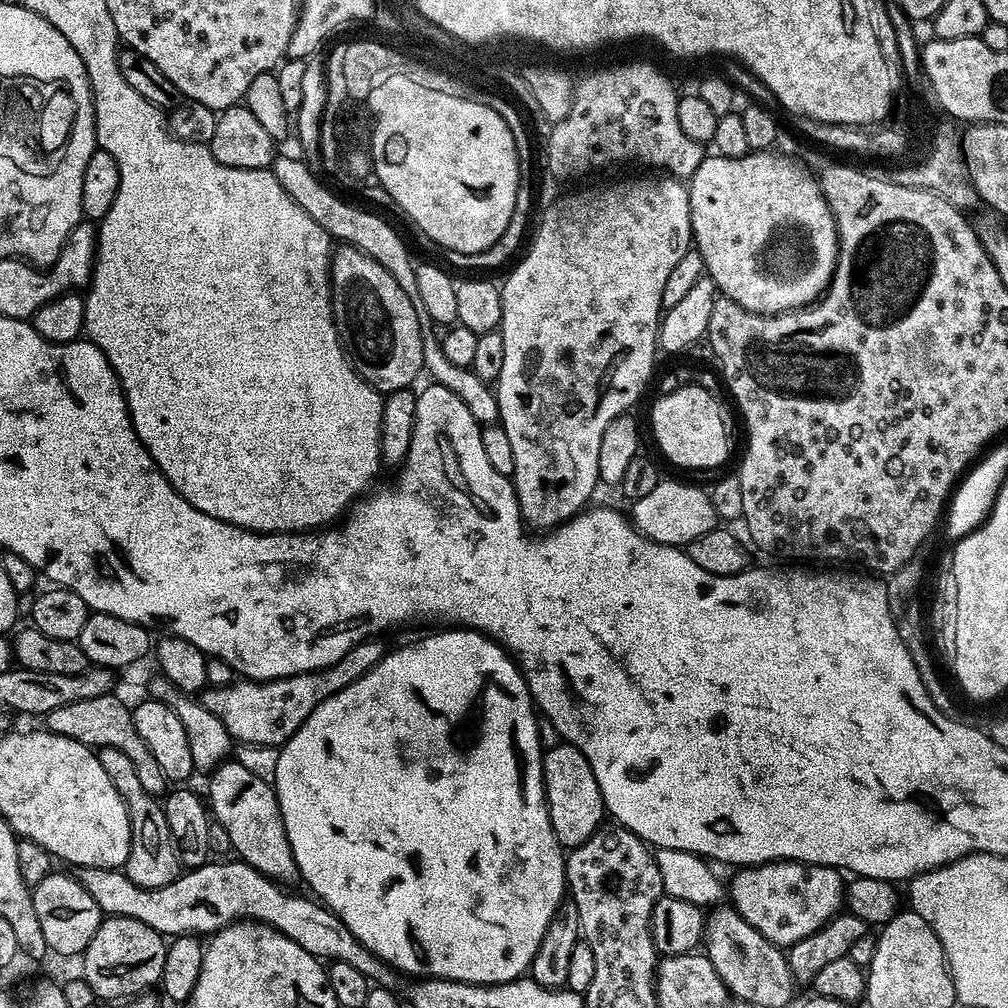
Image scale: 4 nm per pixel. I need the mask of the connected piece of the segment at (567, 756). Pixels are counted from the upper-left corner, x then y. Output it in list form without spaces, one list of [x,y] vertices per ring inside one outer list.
[[[556,742],[549,752],[545,751],[542,763],[548,813],[560,847],[571,850],[582,846],[606,820],[602,790],[598,790],[598,778],[594,778],[594,770],[590,770],[590,762],[586,762],[584,755],[567,742]]]

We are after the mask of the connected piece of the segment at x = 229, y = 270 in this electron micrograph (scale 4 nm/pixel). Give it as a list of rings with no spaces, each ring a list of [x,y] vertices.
[[[122,70],[117,72],[92,72],[88,75],[88,85],[92,87],[92,105],[96,115],[96,143],[99,151],[110,154],[114,162],[118,162],[118,198],[114,198],[114,206],[110,206],[110,214],[99,221],[98,235],[96,237],[96,258],[92,266],[90,283],[86,288],[84,299],[84,332],[87,339],[96,344],[106,354],[110,366],[116,371],[120,380],[120,386],[124,390],[124,401],[128,404],[128,414],[132,417],[132,428],[140,439],[144,449],[150,454],[152,461],[160,468],[161,474],[170,482],[170,486],[190,506],[210,514],[214,518],[224,520],[227,524],[233,524],[239,528],[246,528],[249,532],[307,532],[309,530],[320,530],[333,522],[339,521],[349,511],[350,506],[357,503],[358,498],[363,497],[368,486],[362,482],[344,496],[344,476],[364,476],[368,472],[368,460],[380,460],[380,427],[382,426],[382,410],[384,409],[384,396],[377,388],[365,382],[363,378],[352,369],[351,364],[345,362],[343,348],[340,347],[340,336],[336,333],[336,325],[332,323],[332,290],[328,282],[328,265],[334,251],[334,241],[326,229],[318,226],[286,190],[278,182],[278,178],[268,168],[255,168],[254,170],[242,170],[234,166],[222,166],[214,158],[211,147],[207,144],[195,144],[190,141],[176,139],[169,132],[166,116],[161,109],[154,108],[148,101],[144,101],[141,94],[136,94],[126,79],[122,76]]]

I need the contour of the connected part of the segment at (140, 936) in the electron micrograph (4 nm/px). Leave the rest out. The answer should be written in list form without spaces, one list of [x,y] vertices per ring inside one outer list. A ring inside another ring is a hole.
[[[109,916],[101,919],[94,938],[90,938],[82,954],[82,978],[95,990],[101,1001],[120,1000],[123,996],[136,998],[159,985],[162,966],[166,966],[167,953],[168,944],[165,937],[146,926],[146,922]]]

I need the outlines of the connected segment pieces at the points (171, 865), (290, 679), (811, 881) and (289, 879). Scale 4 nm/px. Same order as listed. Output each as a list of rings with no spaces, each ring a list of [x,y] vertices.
[[[102,748],[98,755],[102,770],[106,770],[110,782],[114,782],[114,790],[118,790],[122,802],[128,807],[128,817],[132,819],[132,845],[122,871],[128,875],[130,882],[143,888],[170,886],[182,875],[182,865],[176,843],[170,834],[170,826],[166,822],[163,803],[157,797],[146,794],[146,789],[142,787],[142,781],[134,770],[134,762],[130,762],[130,758],[122,754],[122,750]]]
[[[376,642],[355,644],[350,651],[344,653],[342,658],[338,658],[338,662],[334,662],[318,672],[303,672],[297,676],[283,676],[281,680],[258,681],[240,678],[229,684],[228,687],[209,687],[203,693],[202,702],[206,706],[206,710],[210,710],[210,714],[214,714],[226,725],[233,741],[239,742],[244,746],[255,745],[257,748],[282,746],[299,730],[302,722],[306,722],[306,718],[310,718],[312,711],[322,701],[333,696],[338,690],[350,686],[350,682],[354,682],[359,676],[365,676],[380,661],[382,648],[372,643]]]
[[[778,860],[771,864],[744,866],[730,884],[730,904],[750,926],[754,926],[767,940],[785,950],[802,938],[810,938],[822,925],[833,920],[846,904],[846,880],[837,869],[822,864],[799,864],[797,860]]]
[[[234,758],[221,764],[207,780],[206,803],[211,819],[218,825],[219,831],[221,828],[228,835],[233,850],[240,855],[237,857],[278,884],[292,886],[292,883],[297,883],[294,850],[290,850],[290,842],[286,838],[286,826],[282,822],[275,787],[269,781],[258,778],[258,774],[246,770],[246,766]]]

